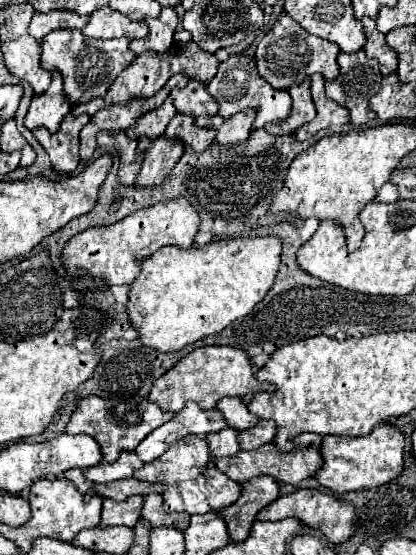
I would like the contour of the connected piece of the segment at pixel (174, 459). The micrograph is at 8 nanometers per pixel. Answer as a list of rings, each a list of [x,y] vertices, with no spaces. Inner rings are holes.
[[[185,436],[183,440],[175,442],[161,458],[145,464],[141,470],[133,474],[137,480],[147,482],[161,482],[167,486],[165,498],[165,512],[189,512],[189,514],[207,514],[219,512],[239,500],[241,486],[235,480],[229,480],[223,472],[209,468],[211,454],[205,438],[199,436]]]

